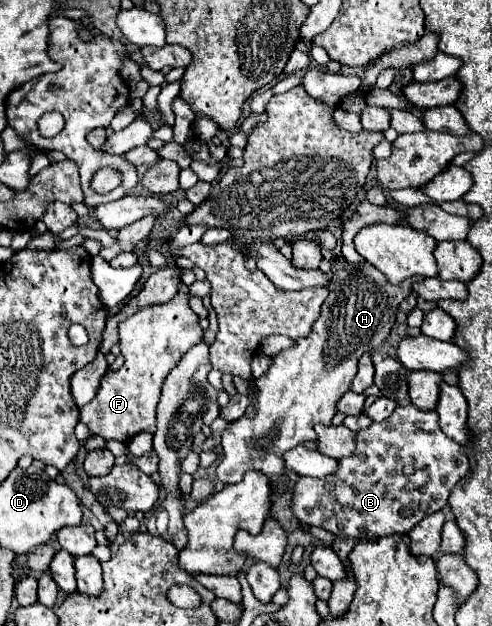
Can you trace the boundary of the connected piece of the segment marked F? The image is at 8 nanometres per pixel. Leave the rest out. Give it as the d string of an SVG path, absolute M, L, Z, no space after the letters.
M180 291L172 301L162 303L162 305L144 307L138 313L134 313L132 317L122 321L122 325L120 325L120 343L118 345L120 345L120 351L122 351L126 361L124 361L120 371L108 373L102 379L102 387L96 393L96 397L80 409L80 421L86 423L94 435L100 435L104 439L128 441L130 437L134 437L142 431L154 433L154 429L156 429L156 405L158 405L160 389L162 389L162 383L164 383L166 375L178 365L178 361L182 359L182 355L190 347L198 345L204 339L204 331L198 323L200 317L192 311L188 301L190 301L190 295Z

